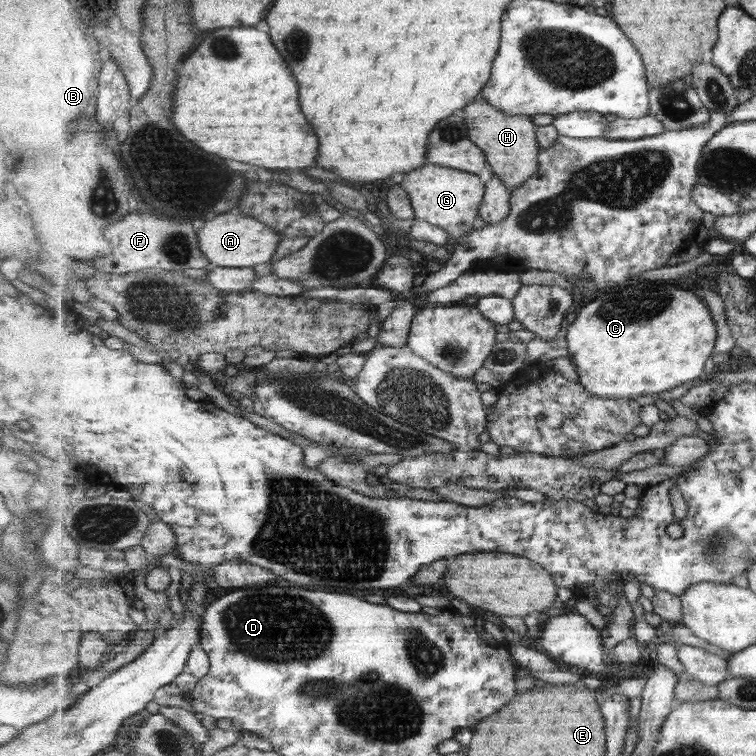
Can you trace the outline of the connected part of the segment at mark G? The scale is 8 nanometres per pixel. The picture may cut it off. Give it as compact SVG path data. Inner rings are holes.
M426 162L423 167L405 173L400 185L410 196L415 218L444 228L455 239L474 231L473 224L480 216L480 206L486 193L486 183L478 174Z

